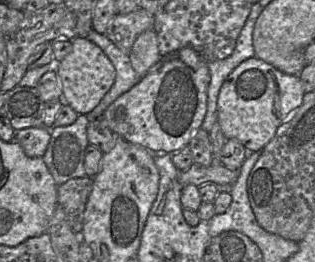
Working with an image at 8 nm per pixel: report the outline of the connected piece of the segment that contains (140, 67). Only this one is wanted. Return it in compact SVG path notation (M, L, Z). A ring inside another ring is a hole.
M146 30L136 38L129 58L133 69L141 77L160 60L158 39L154 30Z

